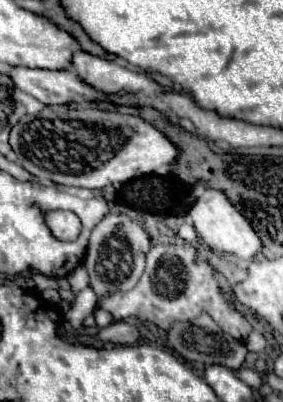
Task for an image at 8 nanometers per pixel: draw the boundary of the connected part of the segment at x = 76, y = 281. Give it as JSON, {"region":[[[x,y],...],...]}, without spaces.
{"region":[[[77,265],[77,269],[73,269],[73,273],[69,273],[67,277],[69,285],[71,285],[71,291],[73,293],[79,293],[81,289],[85,289],[89,285],[89,277],[87,277],[87,271],[85,271],[85,265]]]}

